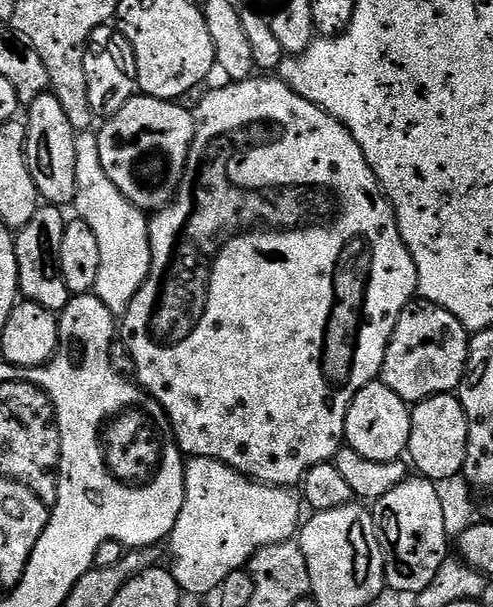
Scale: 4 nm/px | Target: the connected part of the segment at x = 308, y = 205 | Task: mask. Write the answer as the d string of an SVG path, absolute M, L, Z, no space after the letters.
M254 77L244 79L238 83L232 81L224 84L226 87L217 87L201 103L201 115L199 111L199 122L197 131L193 135L193 144L189 150L189 163L185 167L185 175L181 179L181 185L177 188L177 197L167 206L162 207L148 220L150 237L150 271L149 276L142 283L142 287L135 293L130 307L126 309L123 318L119 323L119 339L125 342L125 347L129 350L129 355L133 358L133 367L137 370L135 379L140 386L144 387L145 392L155 401L159 401L161 408L169 415L169 423L173 427L173 432L177 438L177 443L186 456L196 457L198 459L214 459L220 463L226 463L228 467L234 467L241 471L250 479L255 479L259 483L269 483L273 487L293 487L300 484L315 465L328 463L336 460L337 451L345 443L345 418L347 409L351 401L356 397L357 391L363 389L366 385L374 382L381 374L383 357L387 353L389 339L393 336L395 325L403 313L403 309L409 303L414 302L417 290L417 270L415 261L399 233L397 218L393 212L393 206L389 204L389 198L386 197L377 182L377 175L367 165L363 157L363 149L351 137L351 133L339 122L333 115L327 114L323 109L319 109L311 101L299 97L286 83L281 82L277 77Z

